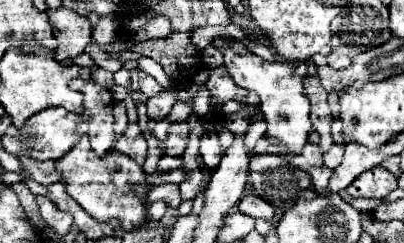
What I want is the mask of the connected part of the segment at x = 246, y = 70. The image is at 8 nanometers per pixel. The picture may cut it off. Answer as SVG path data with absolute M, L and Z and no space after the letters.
M214 38L212 46L216 46L224 54L224 66L228 68L230 76L240 88L252 90L260 96L260 108L264 106L264 120L268 124L266 138L270 142L278 142L280 146L286 146L290 152L300 152L304 142L310 134L310 102L302 94L302 80L306 76L306 64L292 64L292 62L268 62L256 54L238 54L232 50L234 40L230 38Z

